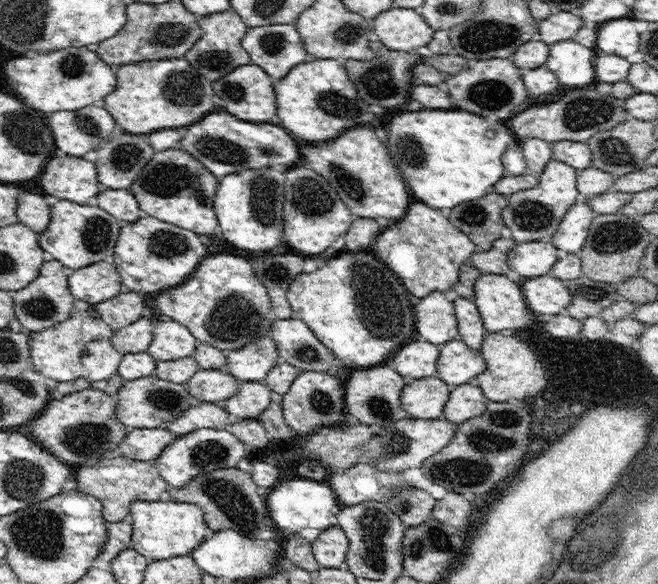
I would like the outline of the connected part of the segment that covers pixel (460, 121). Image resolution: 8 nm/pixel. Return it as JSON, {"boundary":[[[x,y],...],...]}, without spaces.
{"boundary":[[[420,110],[420,114],[400,114],[392,118],[388,152],[410,184],[414,198],[432,208],[454,208],[457,204],[486,196],[494,189],[494,184],[505,176],[500,156],[508,146],[516,143],[514,132],[502,121],[490,124],[482,116],[464,110]]]}

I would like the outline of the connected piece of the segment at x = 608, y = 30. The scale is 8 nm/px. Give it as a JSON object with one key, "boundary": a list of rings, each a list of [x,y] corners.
{"boundary":[[[631,17],[612,20],[598,26],[595,49],[626,58],[638,50],[640,35]]]}

